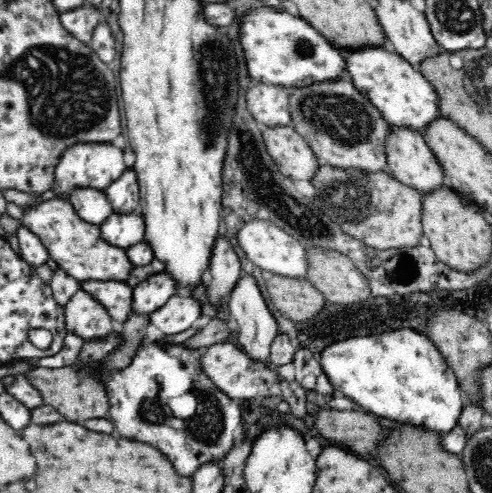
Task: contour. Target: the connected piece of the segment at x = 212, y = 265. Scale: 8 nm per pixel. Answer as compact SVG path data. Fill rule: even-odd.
M226 235L219 236L214 244L208 268L209 289L207 294L212 305L220 308L228 302L233 286L242 274L242 263L238 259L234 246Z

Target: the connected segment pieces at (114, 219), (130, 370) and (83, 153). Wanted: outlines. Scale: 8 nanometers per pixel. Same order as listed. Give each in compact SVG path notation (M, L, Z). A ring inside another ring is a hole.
M139 211L132 214L113 213L99 227L100 235L106 242L126 250L138 242L145 241L144 218Z
M151 341L139 344L136 354L132 357L132 362L122 370L113 370L101 376L107 397L110 402L108 418L124 438L132 438L138 442L150 442L158 450L164 450L164 456L174 464L178 474L188 476L196 468L208 462L221 462L225 454L234 444L234 430L242 425L242 413L237 399L230 398L224 394L208 378L202 369L201 349L188 349L184 345L177 343L166 344L160 341ZM164 414L172 414L176 418L174 422L148 422L162 418Z
M78 143L67 148L59 159L52 189L56 192L56 198L67 201L76 188L104 191L127 169L122 159L122 150L112 143Z

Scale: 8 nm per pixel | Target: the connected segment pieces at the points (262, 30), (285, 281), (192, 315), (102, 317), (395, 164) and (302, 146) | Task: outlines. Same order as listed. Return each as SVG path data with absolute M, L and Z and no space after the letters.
M271 6L248 10L239 24L239 40L248 74L254 82L304 88L316 82L348 77L344 52L330 44L308 21L283 10L278 11Z
M266 275L266 289L280 313L294 322L315 318L324 308L324 295L308 278Z
M174 295L164 306L149 315L151 324L164 334L178 334L188 330L202 315L200 302L190 295Z
M80 288L65 305L65 322L68 333L73 332L84 341L100 340L118 329L106 308L88 291Z
M390 125L388 134L386 134L386 142L384 142L384 150L386 152L386 172L390 172L392 177L402 184L426 195L443 186L445 176L442 165L424 140L423 133Z
M274 126L264 130L264 142L280 174L311 182L320 165L305 138L291 126Z

